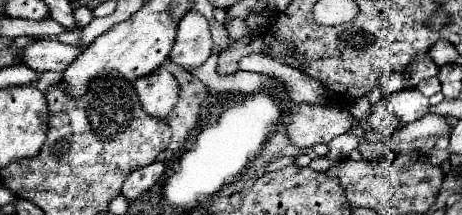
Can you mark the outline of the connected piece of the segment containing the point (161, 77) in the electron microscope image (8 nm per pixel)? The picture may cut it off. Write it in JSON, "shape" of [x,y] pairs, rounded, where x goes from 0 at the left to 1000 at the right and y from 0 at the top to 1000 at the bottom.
{"shape":[[[359,312],[338,321],[329,349],[290,386],[303,498],[342,553],[359,553],[385,460],[385,386]]]}

